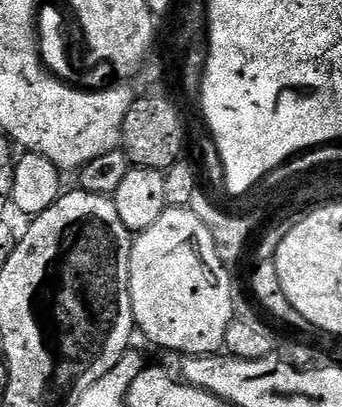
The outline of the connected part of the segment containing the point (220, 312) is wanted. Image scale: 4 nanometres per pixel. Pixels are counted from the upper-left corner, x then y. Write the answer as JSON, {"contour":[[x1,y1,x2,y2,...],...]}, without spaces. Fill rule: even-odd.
{"contour":[[169,206,158,216,157,222,150,224,141,234,135,235,132,240,132,251,128,261,128,283,130,284,130,300,134,308,136,317,136,330,144,333,156,346,161,346,164,350,173,350,173,355,181,354,215,354,223,347,226,328,232,323,234,311,232,311,232,278,229,267,222,264,218,256,218,248,214,244,214,236,210,236,210,228,198,220,198,216,191,208,186,206]]}

